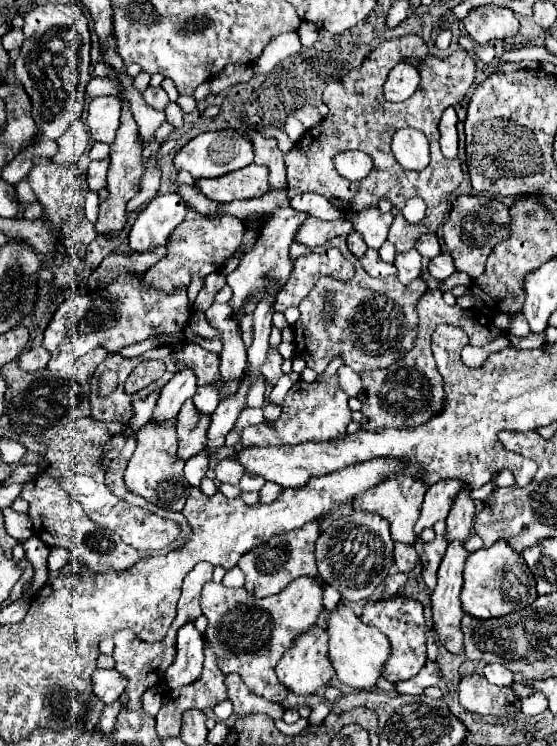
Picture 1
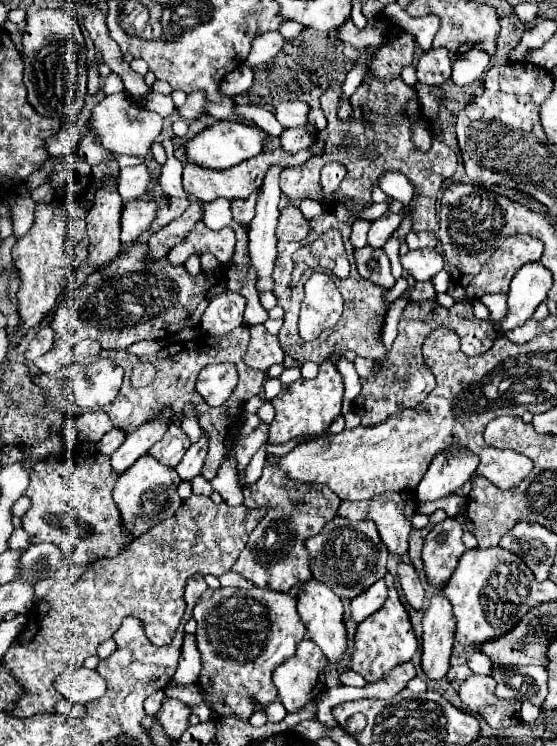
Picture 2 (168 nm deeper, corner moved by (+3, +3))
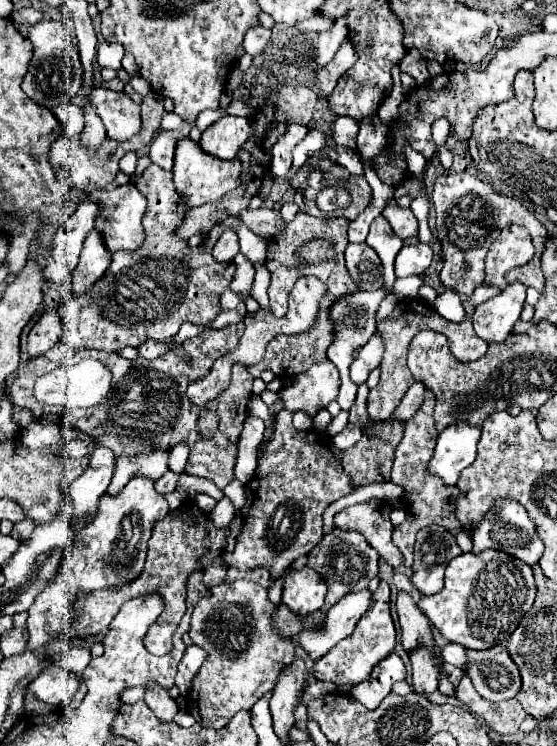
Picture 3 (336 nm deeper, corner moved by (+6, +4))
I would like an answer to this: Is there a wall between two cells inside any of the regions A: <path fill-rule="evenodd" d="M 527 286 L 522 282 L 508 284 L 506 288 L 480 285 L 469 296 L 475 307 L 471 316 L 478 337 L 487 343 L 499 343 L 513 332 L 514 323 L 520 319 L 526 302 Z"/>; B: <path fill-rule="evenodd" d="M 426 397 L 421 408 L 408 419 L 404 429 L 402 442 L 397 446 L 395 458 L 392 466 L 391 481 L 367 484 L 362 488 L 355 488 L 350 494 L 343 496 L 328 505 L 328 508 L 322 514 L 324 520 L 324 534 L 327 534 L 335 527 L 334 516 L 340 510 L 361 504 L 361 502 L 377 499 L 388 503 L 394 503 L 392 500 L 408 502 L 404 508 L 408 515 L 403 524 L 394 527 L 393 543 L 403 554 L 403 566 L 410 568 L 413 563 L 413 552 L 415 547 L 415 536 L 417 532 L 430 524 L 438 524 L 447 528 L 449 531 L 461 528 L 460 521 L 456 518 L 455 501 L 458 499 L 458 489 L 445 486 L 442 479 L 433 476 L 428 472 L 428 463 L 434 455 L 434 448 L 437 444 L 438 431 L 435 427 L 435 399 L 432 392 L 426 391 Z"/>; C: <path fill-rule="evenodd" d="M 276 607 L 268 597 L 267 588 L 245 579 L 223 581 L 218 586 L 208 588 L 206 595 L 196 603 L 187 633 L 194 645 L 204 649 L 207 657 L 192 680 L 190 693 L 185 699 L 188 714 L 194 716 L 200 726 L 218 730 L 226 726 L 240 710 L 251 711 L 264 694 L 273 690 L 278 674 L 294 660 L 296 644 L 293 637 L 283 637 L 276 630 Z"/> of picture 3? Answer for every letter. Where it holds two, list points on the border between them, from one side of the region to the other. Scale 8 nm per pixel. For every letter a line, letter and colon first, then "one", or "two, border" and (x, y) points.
A: two, border (501, 289), (498, 294), (493, 295), (475, 307)
B: two, border (390, 481), (395, 482), (406, 491), (403, 500)
C: one

